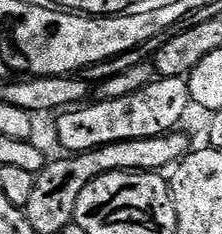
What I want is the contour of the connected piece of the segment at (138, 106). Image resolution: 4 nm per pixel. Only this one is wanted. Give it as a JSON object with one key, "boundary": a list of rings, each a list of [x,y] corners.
{"boundary":[[[160,77],[133,94],[97,100],[96,105],[88,104],[69,108],[55,118],[56,137],[65,154],[85,153],[110,143],[122,143],[126,139],[150,139],[173,132],[179,126],[176,124],[190,110],[188,83],[182,77]]]}

